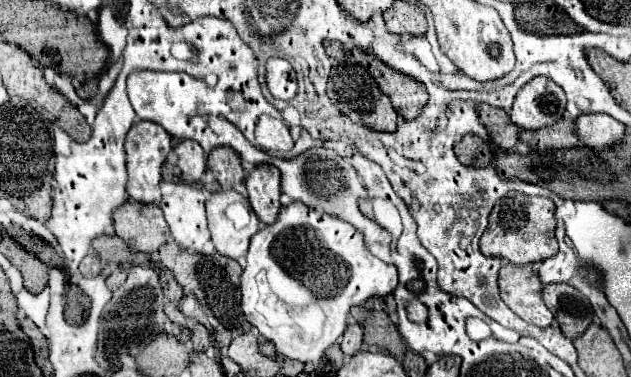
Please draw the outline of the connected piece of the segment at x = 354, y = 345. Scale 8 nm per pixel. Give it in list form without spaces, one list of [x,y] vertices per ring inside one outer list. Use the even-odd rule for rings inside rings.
[[[350,323],[344,337],[342,337],[340,347],[342,347],[342,351],[346,355],[352,357],[352,355],[356,355],[360,351],[360,345],[362,345],[362,327],[358,323]]]

